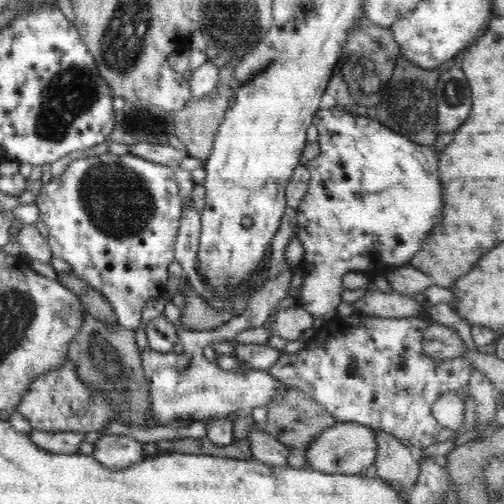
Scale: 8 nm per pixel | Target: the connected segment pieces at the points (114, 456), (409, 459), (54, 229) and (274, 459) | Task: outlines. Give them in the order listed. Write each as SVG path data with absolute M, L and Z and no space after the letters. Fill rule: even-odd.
M109 434L100 437L94 444L92 457L110 470L122 470L146 458L146 456L142 454L142 442L139 442L132 436L124 434Z
M381 429L376 431L376 458L374 466L377 476L389 482L398 492L411 491L419 476L419 462L415 452L393 434Z
M128 151L122 156L118 154L98 154L98 156L84 156L84 158L76 158L68 164L66 170L52 178L48 184L44 184L40 190L40 194L35 199L35 205L38 207L38 220L33 224L42 233L44 239L49 242L54 257L62 258L70 264L72 273L82 279L82 281L93 286L95 290L104 295L106 301L110 301L118 323L123 328L136 330L141 324L141 314L144 310L144 305L148 298L152 296L162 295L164 292L166 282L168 280L168 265L174 258L174 245L178 234L178 227L180 226L180 215L183 211L183 202L180 198L180 190L176 183L175 171L171 166L158 164L150 160L142 159Z
M260 423L252 424L252 430L248 438L252 458L266 465L286 467L288 462L288 447L276 440L272 435L259 429Z

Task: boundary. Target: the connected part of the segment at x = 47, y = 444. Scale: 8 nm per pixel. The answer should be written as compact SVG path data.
M33 429L29 434L32 443L52 454L74 454L84 444L86 433L82 431L60 431L57 433Z

